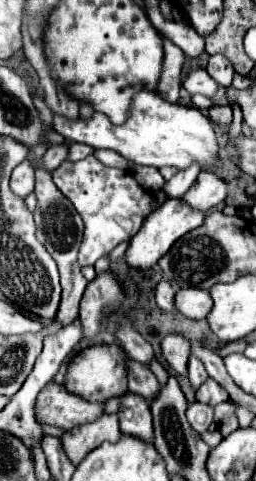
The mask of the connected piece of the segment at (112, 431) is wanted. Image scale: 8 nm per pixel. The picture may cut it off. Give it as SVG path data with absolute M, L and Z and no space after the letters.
M103 415L101 419L81 425L81 427L75 427L61 437L61 441L65 443L65 453L69 453L69 457L73 459L75 465L89 451L99 447L103 441L117 443L119 439L121 439L121 431L119 431L117 415Z

